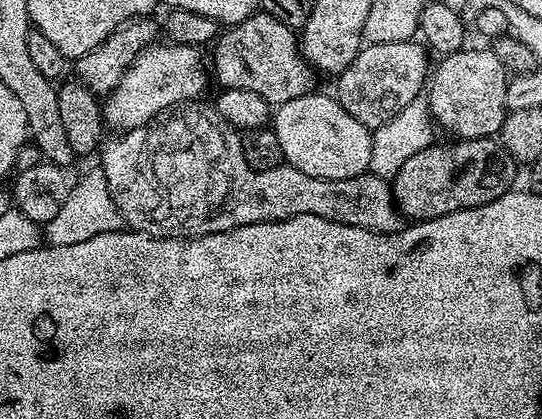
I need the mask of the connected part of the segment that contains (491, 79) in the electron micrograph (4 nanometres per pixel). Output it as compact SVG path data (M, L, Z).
M465 48L445 54L435 63L426 86L429 112L433 123L442 131L449 130L462 138L490 138L499 135L502 120L508 115L508 84L510 75L502 60L490 48Z

